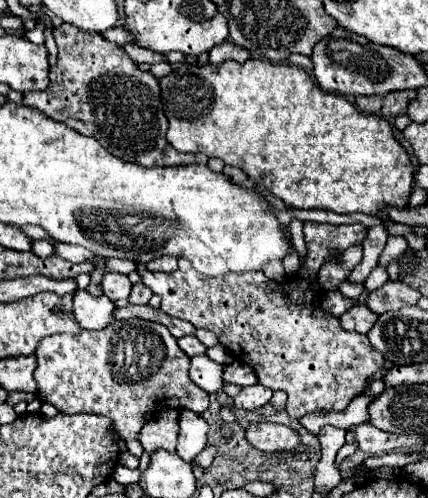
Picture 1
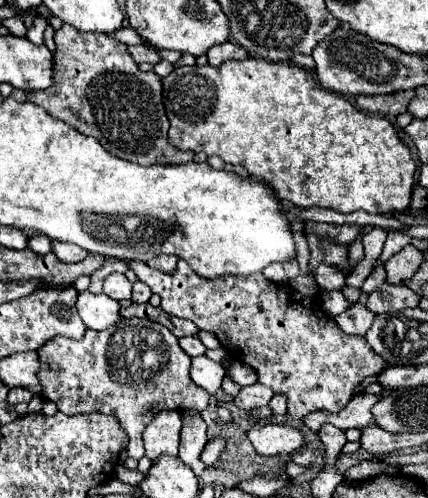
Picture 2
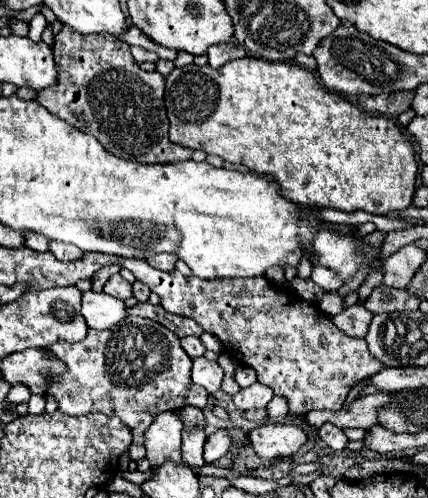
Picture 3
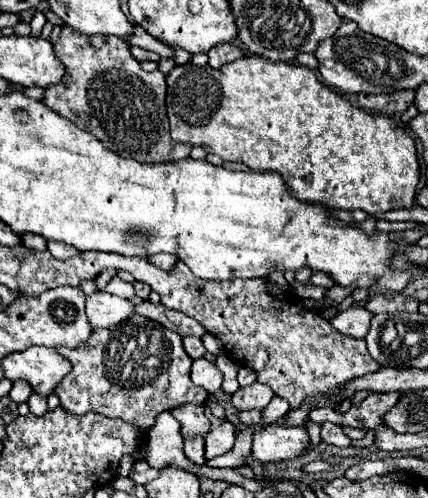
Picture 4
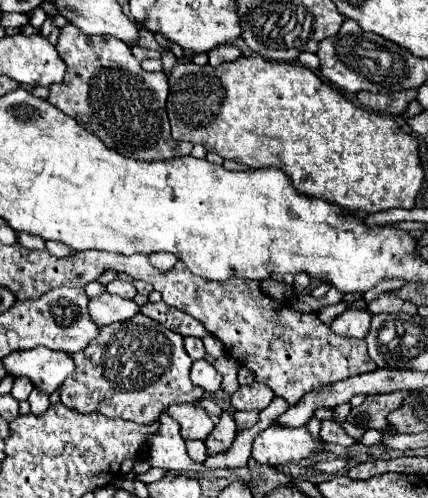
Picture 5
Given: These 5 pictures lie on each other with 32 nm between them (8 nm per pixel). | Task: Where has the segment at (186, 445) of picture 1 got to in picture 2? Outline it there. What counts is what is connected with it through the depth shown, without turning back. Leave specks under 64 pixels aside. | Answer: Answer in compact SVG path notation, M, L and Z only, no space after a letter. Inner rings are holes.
M182 418L182 434L180 434L180 460L188 464L194 474L200 478L202 472L206 470L204 462L200 460L200 454L204 450L204 444L208 442L206 438L206 424L202 418Z

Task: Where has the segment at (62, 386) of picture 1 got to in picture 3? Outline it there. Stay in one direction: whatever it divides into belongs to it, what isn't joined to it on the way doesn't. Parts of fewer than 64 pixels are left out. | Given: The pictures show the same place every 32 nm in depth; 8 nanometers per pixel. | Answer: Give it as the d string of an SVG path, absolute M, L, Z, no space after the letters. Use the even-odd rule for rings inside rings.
M128 316L108 330L88 330L82 342L56 342L50 350L68 366L68 372L54 378L48 388L48 394L58 400L60 410L70 416L84 416L88 412L118 416L132 428L134 440L128 454L136 462L144 458L144 430L160 412L174 412L184 406L204 408L208 404L210 394L192 384L192 358L180 346L180 338L154 320Z

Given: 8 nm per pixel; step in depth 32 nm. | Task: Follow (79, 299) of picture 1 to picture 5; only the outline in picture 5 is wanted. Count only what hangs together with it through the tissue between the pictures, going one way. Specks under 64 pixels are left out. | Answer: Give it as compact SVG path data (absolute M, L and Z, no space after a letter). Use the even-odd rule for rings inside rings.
M106 292L102 296L91 298L88 310L90 310L90 316L96 324L108 326L112 322L130 320L132 316L136 316L140 312L140 306L130 298L112 296Z

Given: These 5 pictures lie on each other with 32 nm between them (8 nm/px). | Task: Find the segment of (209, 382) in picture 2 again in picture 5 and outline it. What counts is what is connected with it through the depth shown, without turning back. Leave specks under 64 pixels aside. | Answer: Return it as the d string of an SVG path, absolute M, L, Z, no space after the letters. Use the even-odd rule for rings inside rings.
M196 360L192 364L192 372L190 372L190 378L196 386L204 388L206 392L216 392L220 388L220 382L222 382L222 376L216 372L216 368L212 364L208 364L206 360Z

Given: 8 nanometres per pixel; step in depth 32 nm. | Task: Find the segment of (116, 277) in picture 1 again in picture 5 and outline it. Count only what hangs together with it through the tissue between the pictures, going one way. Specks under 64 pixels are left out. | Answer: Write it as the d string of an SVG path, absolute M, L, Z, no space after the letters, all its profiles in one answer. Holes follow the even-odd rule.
M116 278L114 282L110 282L110 284L106 286L106 290L108 290L110 294L122 296L122 298L134 298L134 296L138 294L132 282L124 282L124 280L120 280L120 278Z

